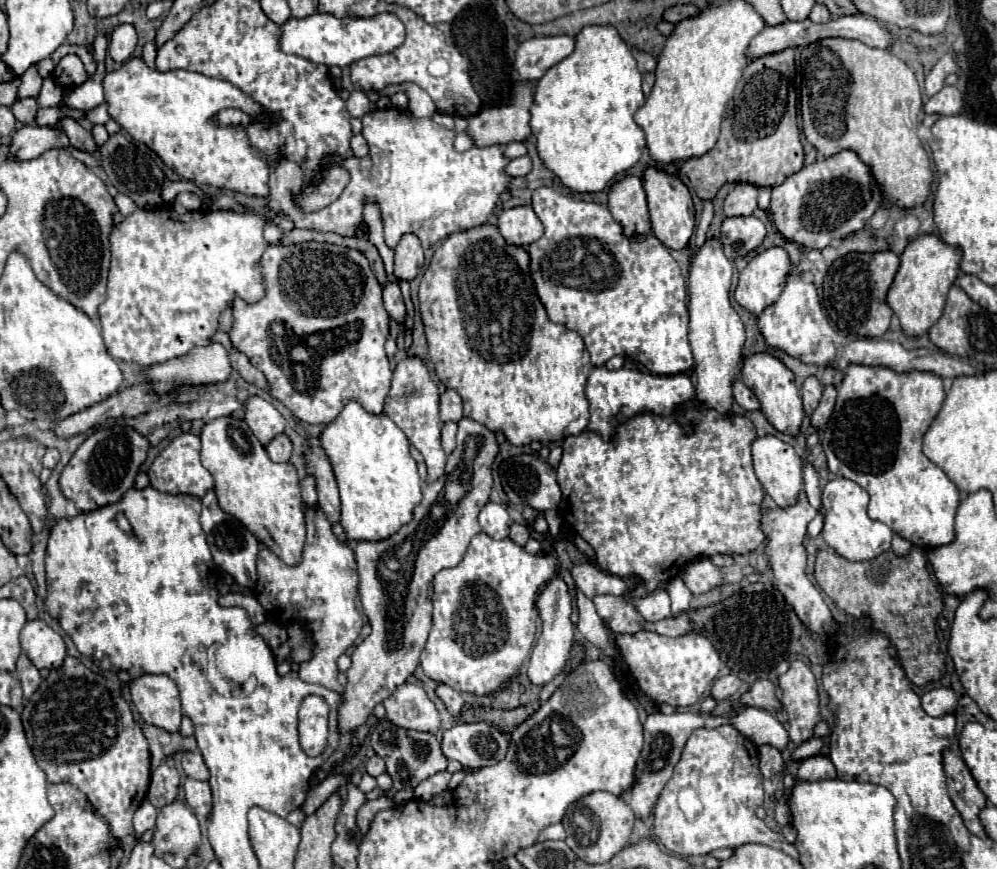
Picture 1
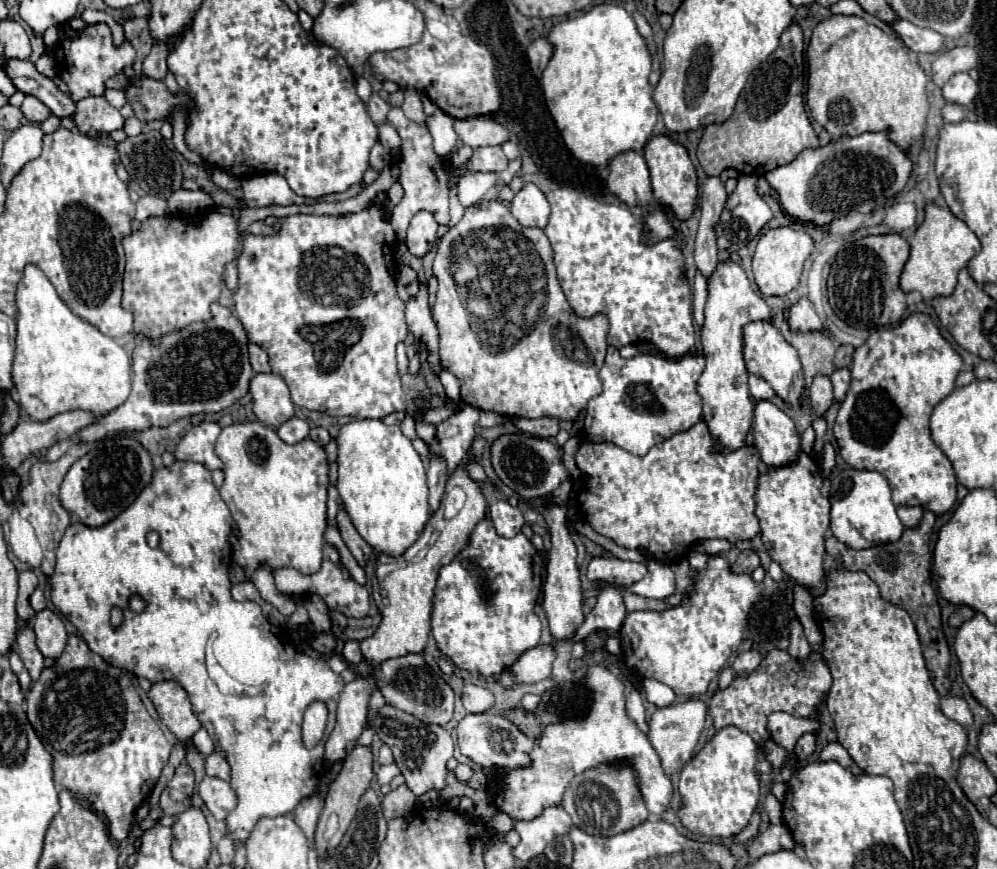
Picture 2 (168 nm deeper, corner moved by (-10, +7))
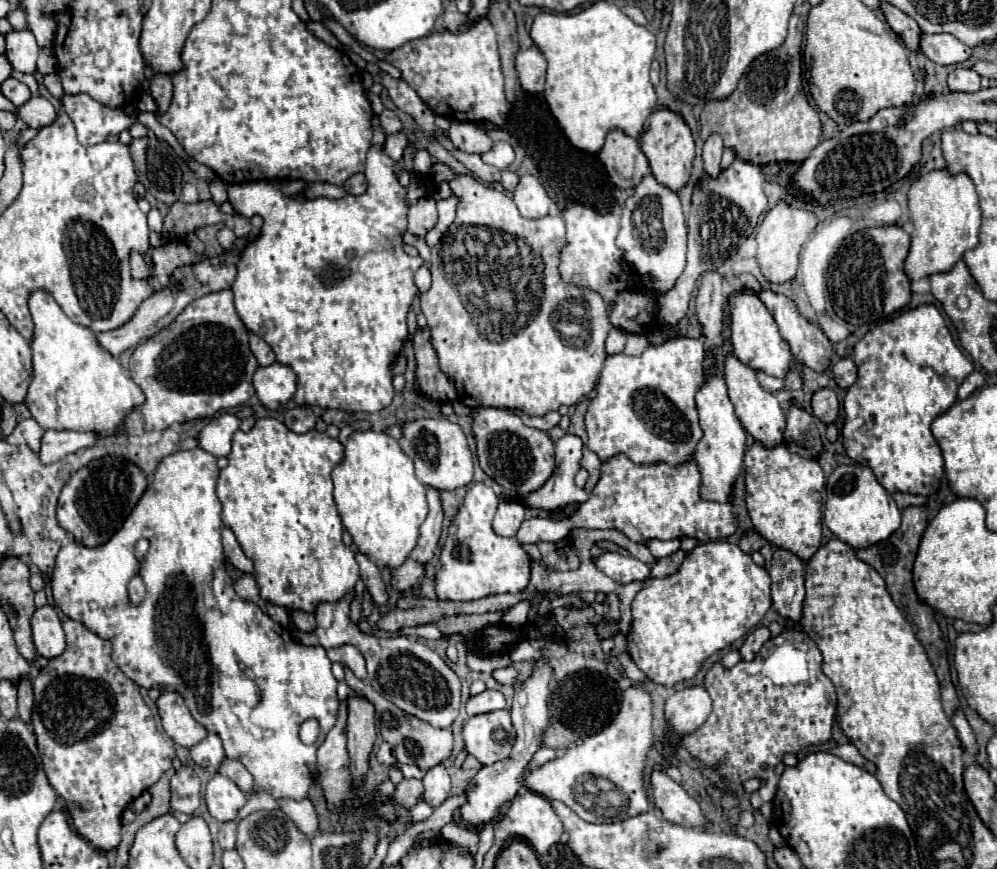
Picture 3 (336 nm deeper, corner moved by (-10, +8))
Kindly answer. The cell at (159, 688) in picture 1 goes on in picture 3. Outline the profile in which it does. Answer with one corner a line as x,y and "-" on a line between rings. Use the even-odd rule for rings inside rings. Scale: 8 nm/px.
161,692
161,696
157,698
157,710
161,716
163,730
173,738
175,744
191,748
207,736
207,730
193,720
181,694

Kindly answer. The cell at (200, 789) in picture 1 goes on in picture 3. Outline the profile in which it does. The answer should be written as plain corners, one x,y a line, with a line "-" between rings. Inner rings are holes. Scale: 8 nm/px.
215,774
207,782
205,802
213,818
217,818
219,822
227,822
227,820
235,820
239,808
243,808
243,804
247,802
247,796
237,788
233,780
229,780
227,776

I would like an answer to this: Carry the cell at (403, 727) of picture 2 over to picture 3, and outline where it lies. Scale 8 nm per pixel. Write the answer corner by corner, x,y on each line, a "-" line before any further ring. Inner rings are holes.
345,664
345,680
351,688
351,692
355,696
363,696
367,698
373,706
375,706
375,726
379,730
379,734
383,736
385,742
389,742
393,748
395,748
395,754
397,754
397,762
401,764
415,764
419,766
421,770
431,770
433,766
445,762
449,756
451,756
451,750
453,750
453,734
449,728
441,730
441,728
433,728
431,724
399,710
395,704
387,702
379,692
375,692
369,684
365,684
363,680
359,680

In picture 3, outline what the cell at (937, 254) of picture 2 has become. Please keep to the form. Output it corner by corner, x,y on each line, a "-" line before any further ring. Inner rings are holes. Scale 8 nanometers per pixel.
933,170
913,182
909,188
909,212
913,222
911,250
905,260
909,280
929,278
931,274
947,272
963,258
963,254
979,244
981,210
977,192
969,176
951,176
947,170

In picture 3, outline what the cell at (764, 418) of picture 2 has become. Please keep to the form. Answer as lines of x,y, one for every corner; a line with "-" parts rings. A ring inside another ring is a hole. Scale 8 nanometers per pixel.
731,352
727,354
727,362
725,362
725,380
727,380
727,388
729,388
729,398
735,406
735,412
743,424
743,428
755,438
755,442
763,442
763,446
779,446
783,444
783,426
787,426
787,422
783,422
783,410
779,400
763,390
755,378
755,370
741,364

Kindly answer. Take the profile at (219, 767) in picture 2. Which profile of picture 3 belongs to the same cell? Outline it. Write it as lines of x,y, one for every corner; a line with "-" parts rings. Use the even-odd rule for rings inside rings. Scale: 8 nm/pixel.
225,758
223,764
221,764
221,768
219,768
219,772
221,772
223,776
231,778
243,792
247,792
247,790
253,788
253,776
251,776
251,774
245,770
245,766
243,766
241,762
237,762
237,760

